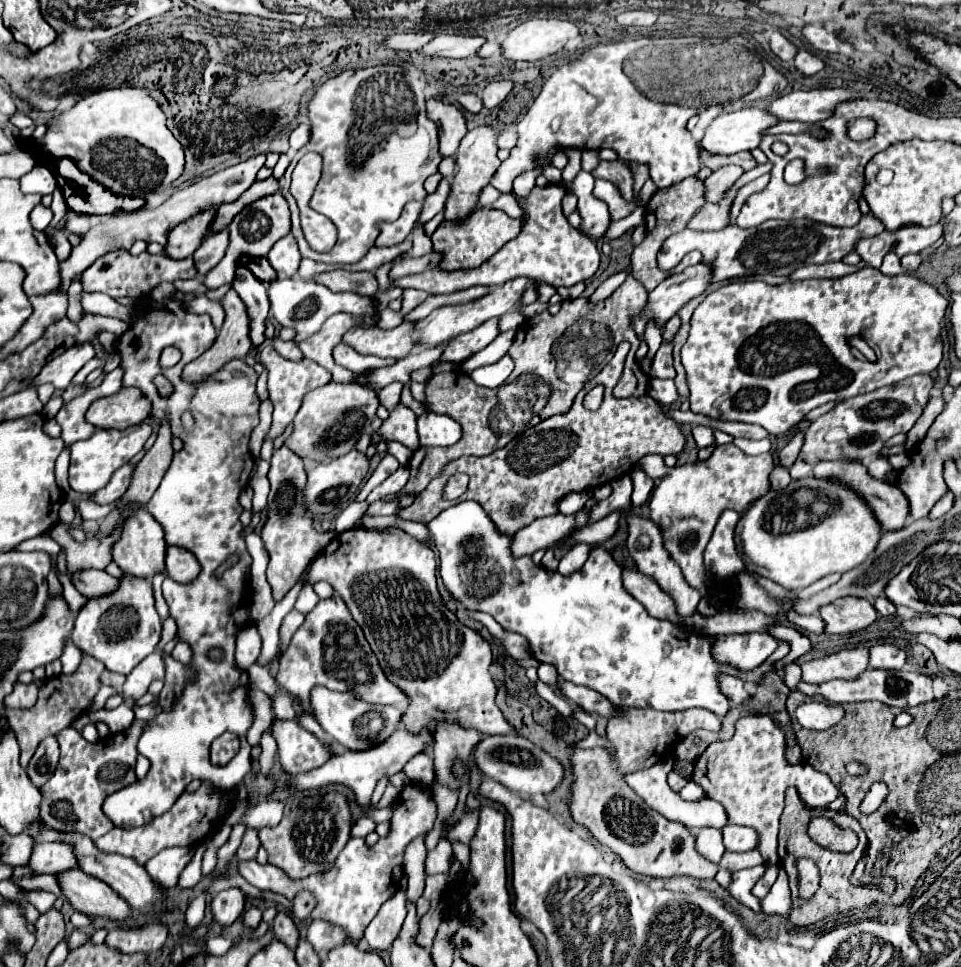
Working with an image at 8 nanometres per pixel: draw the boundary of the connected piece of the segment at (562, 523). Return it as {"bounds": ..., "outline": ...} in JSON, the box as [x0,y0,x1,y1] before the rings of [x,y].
{"bounds":[512,510,589,556],"outline":[[[581,510],[573,515],[556,514],[548,518],[538,518],[512,538],[512,554],[524,556],[536,550],[550,548],[573,530],[587,525],[589,510]]]}

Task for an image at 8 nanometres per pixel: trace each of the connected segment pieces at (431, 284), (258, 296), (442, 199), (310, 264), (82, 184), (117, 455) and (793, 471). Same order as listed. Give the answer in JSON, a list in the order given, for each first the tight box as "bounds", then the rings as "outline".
[{"bounds":[392,184,600,294],"outline":[[[546,184],[546,186],[534,186],[532,192],[526,198],[520,198],[512,194],[520,208],[524,226],[522,232],[506,242],[490,260],[486,260],[478,268],[470,270],[456,270],[456,272],[444,272],[440,268],[426,270],[420,274],[410,274],[398,280],[392,280],[392,286],[398,288],[416,288],[424,290],[428,294],[448,294],[454,290],[464,290],[470,286],[498,286],[506,280],[526,276],[530,280],[544,280],[546,284],[558,286],[574,286],[578,282],[584,282],[592,278],[600,266],[600,254],[592,240],[578,234],[566,220],[562,212],[562,198],[568,194],[568,190],[562,184]]]},{"bounds":[232,266,270,348],"outline":[[[238,266],[232,288],[238,292],[238,296],[248,306],[252,348],[260,348],[264,344],[266,318],[268,318],[268,308],[270,308],[266,286],[260,280],[256,280],[256,276],[246,266]]]},{"bounds":[418,178,450,224],"outline":[[[442,178],[438,190],[424,200],[424,208],[422,208],[422,214],[420,214],[420,220],[418,220],[420,224],[426,224],[428,220],[432,220],[432,216],[436,216],[444,208],[448,192],[450,192],[450,178]]]},{"bounds":[298,258,334,280],"outline":[[[302,258],[300,268],[298,268],[298,274],[300,274],[304,280],[308,280],[308,278],[312,278],[312,274],[324,272],[324,270],[334,270],[334,266],[330,266],[330,264],[320,264],[320,262],[316,262],[316,260]]]},{"bounds":[52,158,146,216],"outline":[[[64,158],[52,164],[56,170],[58,186],[64,190],[64,198],[70,210],[78,214],[96,214],[106,216],[114,210],[124,212],[136,212],[146,206],[142,198],[130,198],[130,196],[118,196],[106,190],[102,184],[88,178],[84,172],[80,172],[72,160]]]},{"bounds":[70,422,152,494],"outline":[[[140,422],[126,430],[100,428],[88,440],[76,442],[70,446],[70,488],[82,494],[94,494],[108,484],[112,474],[126,462],[130,462],[150,438],[152,428],[148,422]]]},{"bounds":[790,456,813,480],"outline":[[[799,456],[790,469],[790,475],[793,480],[798,480],[812,475],[812,469],[813,466]]]}]

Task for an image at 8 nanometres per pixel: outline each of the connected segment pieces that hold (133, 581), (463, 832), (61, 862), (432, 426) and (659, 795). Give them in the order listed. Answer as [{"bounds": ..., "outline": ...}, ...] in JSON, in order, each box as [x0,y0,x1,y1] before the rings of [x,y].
[{"bounds":[72,572,162,674],"outline":[[[126,572],[118,578],[118,588],[104,596],[88,598],[80,608],[72,642],[84,656],[100,660],[108,670],[118,674],[130,674],[148,654],[154,652],[160,642],[162,622],[154,608],[154,592],[150,580],[140,580],[138,576],[128,576]]]},{"bounds":[448,812,478,844],"outline":[[[466,812],[466,814],[464,814],[464,818],[458,822],[458,826],[456,826],[454,830],[450,830],[448,838],[450,838],[450,840],[462,840],[464,844],[468,844],[468,842],[470,842],[470,838],[474,836],[476,822],[478,822],[478,812],[474,812],[474,814]]]},{"bounds":[26,844,76,876],"outline":[[[34,844],[30,860],[26,864],[36,876],[38,874],[56,874],[66,868],[74,868],[76,856],[68,844]]]},{"bounds":[418,412,462,448],"outline":[[[426,412],[418,418],[418,436],[424,448],[428,446],[450,446],[460,440],[462,428],[448,416]]]},{"bounds":[624,760,728,828],"outline":[[[660,760],[656,766],[652,768],[646,768],[646,770],[638,770],[638,772],[632,772],[632,774],[624,774],[624,782],[630,784],[632,790],[638,792],[638,796],[656,812],[660,812],[664,818],[672,820],[672,822],[680,822],[684,824],[686,828],[704,828],[704,826],[712,826],[712,828],[722,828],[728,818],[726,818],[726,812],[724,808],[710,800],[710,798],[700,798],[696,802],[684,802],[676,792],[670,790],[670,786],[666,784],[666,776],[672,768],[672,760]]]}]

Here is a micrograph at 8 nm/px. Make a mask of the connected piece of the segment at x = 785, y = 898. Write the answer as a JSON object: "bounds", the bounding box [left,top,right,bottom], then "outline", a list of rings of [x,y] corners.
{"bounds":[760,864,790,916],"outline":[[[778,864],[778,868],[780,868],[778,880],[772,886],[772,890],[768,892],[768,896],[764,896],[760,900],[760,906],[762,906],[762,912],[766,912],[766,914],[786,916],[790,912],[790,888],[788,888],[788,876],[786,876],[782,864]]]}

